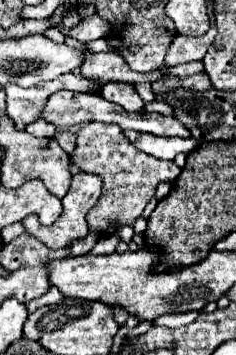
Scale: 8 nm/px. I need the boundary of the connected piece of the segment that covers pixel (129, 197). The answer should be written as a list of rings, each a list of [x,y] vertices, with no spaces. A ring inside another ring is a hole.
[[[86,123],[80,127],[78,145],[70,155],[70,162],[102,179],[102,195],[86,219],[90,229],[98,229],[106,235],[114,233],[122,225],[132,225],[154,197],[156,185],[160,181],[174,181],[180,173],[174,161],[162,161],[152,155],[144,155],[124,137],[118,125],[106,123]]]

